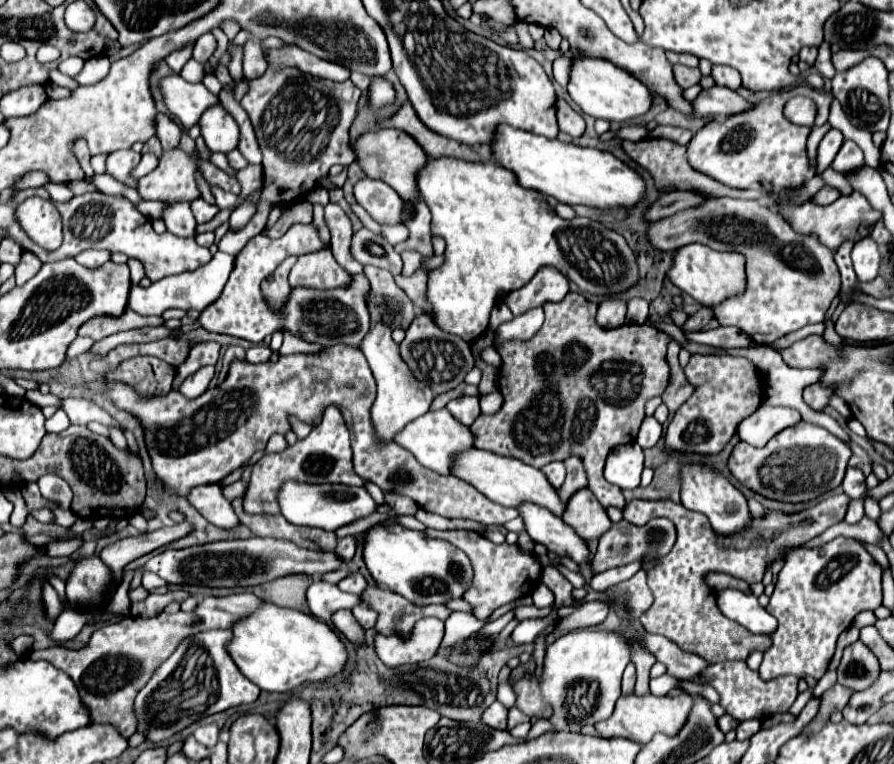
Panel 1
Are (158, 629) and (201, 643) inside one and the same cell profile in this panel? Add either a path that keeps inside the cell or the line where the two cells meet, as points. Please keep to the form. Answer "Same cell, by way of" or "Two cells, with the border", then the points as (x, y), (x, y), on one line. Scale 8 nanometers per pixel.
Two cells, with the border (165, 661), (165, 659), (168, 659), (173, 654), (176, 646), (185, 637), (196, 635), (202, 630), (225, 629)

